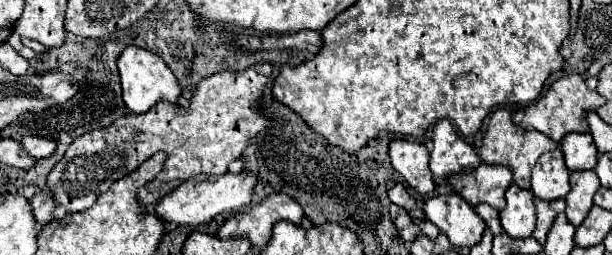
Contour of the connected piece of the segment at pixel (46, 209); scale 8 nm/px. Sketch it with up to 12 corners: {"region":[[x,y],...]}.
{"region":[[35,193],[29,201],[37,225],[47,225],[57,207],[47,193]]}

